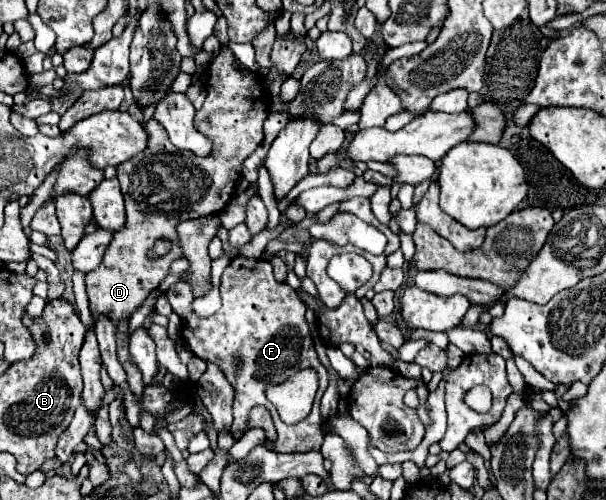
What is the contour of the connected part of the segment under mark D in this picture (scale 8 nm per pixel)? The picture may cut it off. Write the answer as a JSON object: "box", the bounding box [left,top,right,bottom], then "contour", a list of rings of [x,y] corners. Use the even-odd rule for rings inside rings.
{"box":[85,48,271,322],"contour":[[[221,48],[221,52],[207,64],[205,92],[209,94],[203,106],[195,112],[195,128],[213,142],[211,156],[199,158],[193,152],[177,150],[169,138],[163,136],[159,122],[151,118],[145,126],[149,138],[143,154],[117,166],[127,222],[123,230],[115,232],[101,266],[85,276],[87,296],[95,318],[107,314],[117,322],[119,318],[131,316],[141,306],[147,294],[165,280],[171,262],[183,258],[177,224],[225,210],[239,184],[243,160],[263,142],[263,122],[271,112],[269,96],[257,72],[243,66],[229,48]],[[159,238],[171,238],[171,252],[151,260],[149,250]]]}

